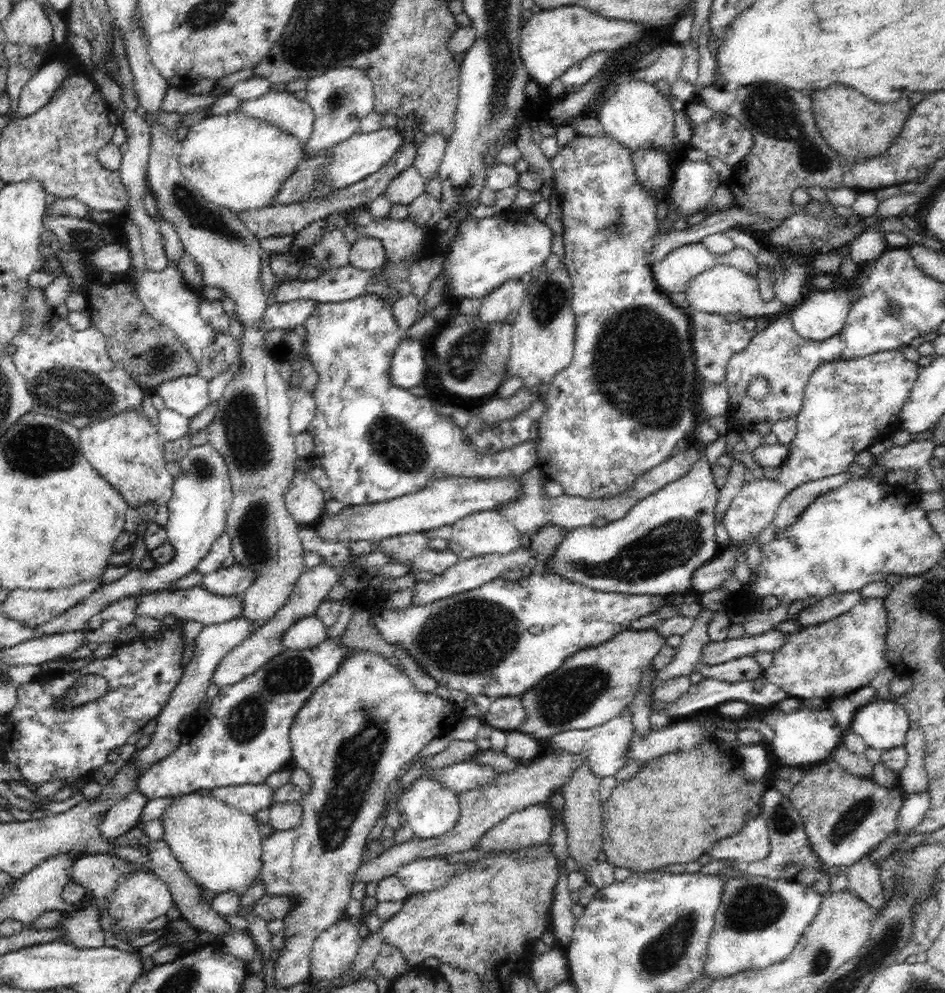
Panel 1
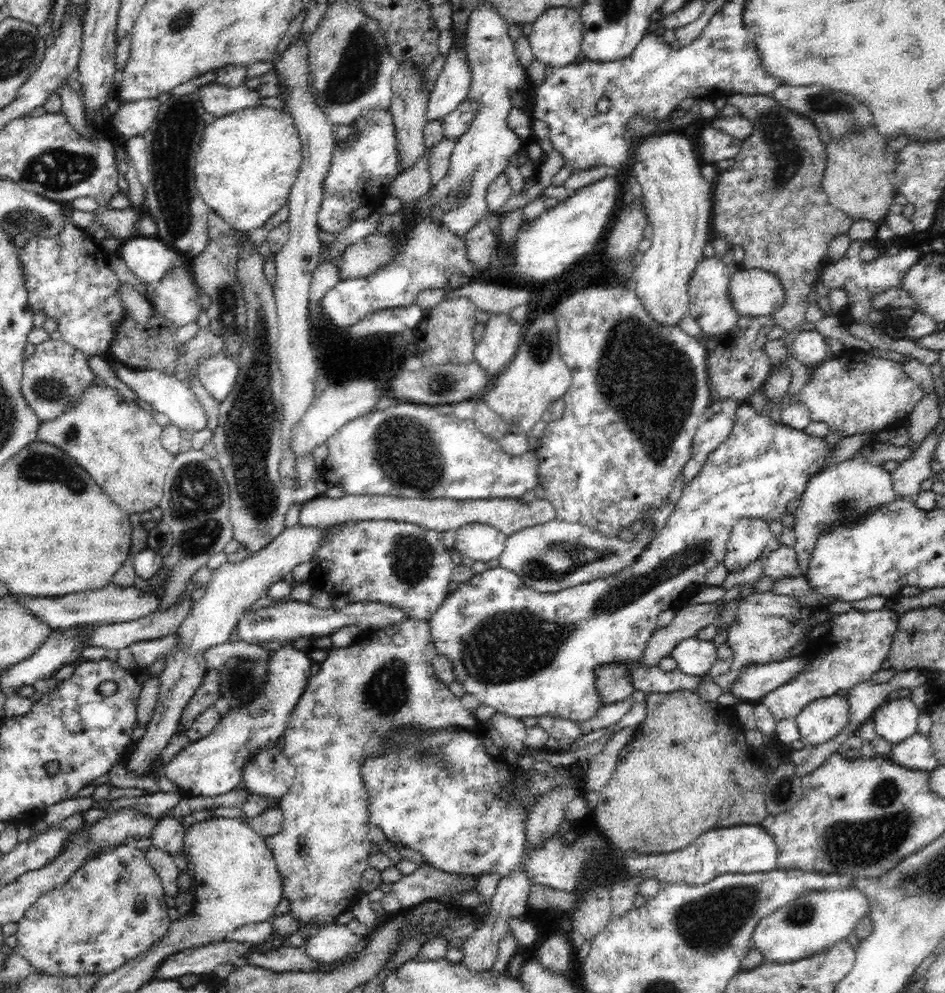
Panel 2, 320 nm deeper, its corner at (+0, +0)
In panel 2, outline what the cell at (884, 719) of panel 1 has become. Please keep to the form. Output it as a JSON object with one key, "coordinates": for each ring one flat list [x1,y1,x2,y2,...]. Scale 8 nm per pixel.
{"coordinates":[[904,697,893,701,888,700,886,703,880,705,880,708,876,710,870,721,874,722,875,731,882,739,895,745,906,740,906,738,912,736,912,734,917,733,921,711,922,710,919,710,916,705,914,705,910,697]]}

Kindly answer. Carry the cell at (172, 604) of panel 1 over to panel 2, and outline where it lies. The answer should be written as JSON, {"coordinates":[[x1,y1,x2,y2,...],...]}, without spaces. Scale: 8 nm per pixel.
{"coordinates":[[113,583,98,590,86,590,57,597,33,597,7,594,15,598,28,612,35,614,53,630,69,629,81,625,109,625,130,622,159,610,160,599,154,593,145,594,136,587,120,587]]}

